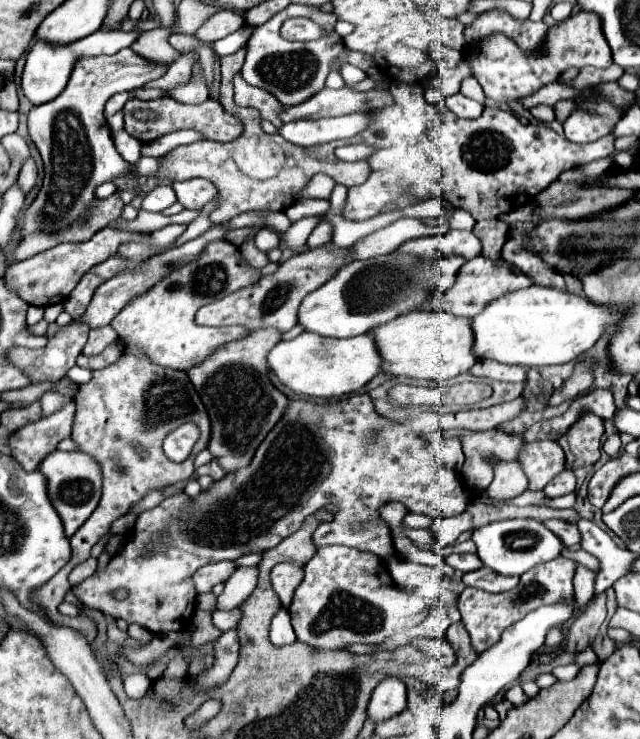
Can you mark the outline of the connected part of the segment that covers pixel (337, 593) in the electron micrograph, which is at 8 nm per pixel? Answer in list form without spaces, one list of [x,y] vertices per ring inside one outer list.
[[[344,545],[320,547],[316,555],[304,565],[304,581],[294,593],[294,599],[288,607],[292,627],[298,641],[302,643],[380,643],[390,637],[396,629],[402,629],[410,619],[418,619],[408,613],[406,595],[394,585],[388,567],[372,553],[364,553]]]

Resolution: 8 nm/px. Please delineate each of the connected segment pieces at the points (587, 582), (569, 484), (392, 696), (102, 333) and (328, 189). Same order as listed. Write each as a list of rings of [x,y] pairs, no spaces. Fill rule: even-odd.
[[[578,563],[576,565],[576,573],[574,573],[574,595],[576,595],[576,613],[574,613],[574,617],[582,611],[582,607],[594,597],[594,573],[586,567],[586,565],[582,565],[582,563]]]
[[[562,471],[560,475],[556,475],[556,477],[544,487],[546,495],[550,495],[550,497],[560,497],[560,495],[566,495],[566,493],[570,493],[570,491],[574,491],[574,489],[576,489],[576,477],[574,477],[572,471]]]
[[[386,677],[372,693],[368,715],[374,723],[390,719],[406,709],[406,685],[398,677]]]
[[[110,325],[100,327],[100,329],[92,329],[90,335],[88,335],[84,353],[86,353],[86,355],[98,355],[98,353],[102,353],[110,343],[114,343],[116,339],[118,339],[118,335],[114,333],[114,329],[112,329]]]
[[[318,173],[306,185],[306,199],[330,199],[336,181],[324,173]]]

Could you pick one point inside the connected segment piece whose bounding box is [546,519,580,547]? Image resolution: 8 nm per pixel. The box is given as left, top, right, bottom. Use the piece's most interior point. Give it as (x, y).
(568, 533)

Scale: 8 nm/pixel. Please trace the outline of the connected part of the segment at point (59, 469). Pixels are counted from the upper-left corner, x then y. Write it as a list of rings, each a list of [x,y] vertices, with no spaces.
[[[52,451],[46,459],[42,459],[38,471],[46,475],[46,485],[48,485],[48,495],[50,503],[58,511],[64,533],[66,537],[72,537],[78,527],[92,515],[100,501],[100,489],[102,489],[102,477],[100,477],[100,467],[90,455],[82,455],[78,451],[64,453],[64,451]]]

